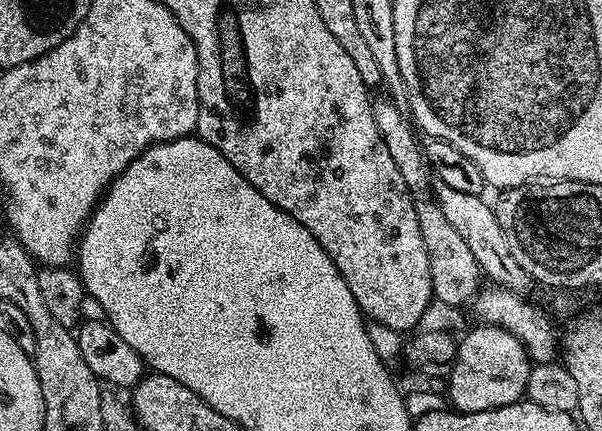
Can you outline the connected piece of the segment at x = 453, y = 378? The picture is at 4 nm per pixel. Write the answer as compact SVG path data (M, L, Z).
M475 325L464 339L458 340L458 344L455 364L445 379L445 395L454 410L469 413L488 411L513 405L526 396L533 360L517 336L500 327Z

